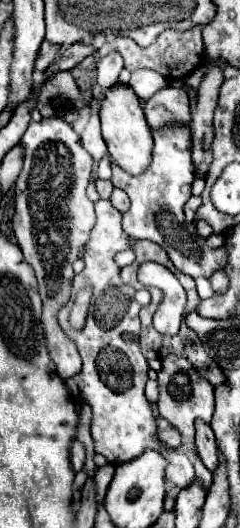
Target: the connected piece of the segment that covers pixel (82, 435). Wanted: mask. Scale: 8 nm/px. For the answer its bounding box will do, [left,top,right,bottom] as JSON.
[76,403,96,477]

